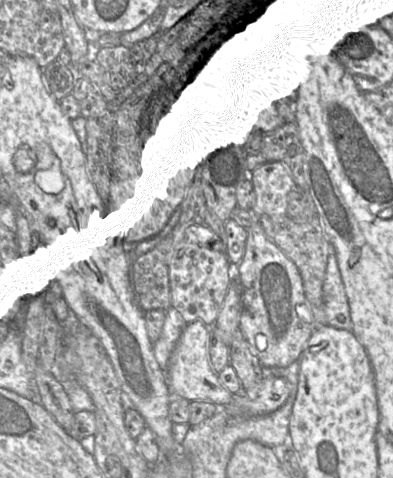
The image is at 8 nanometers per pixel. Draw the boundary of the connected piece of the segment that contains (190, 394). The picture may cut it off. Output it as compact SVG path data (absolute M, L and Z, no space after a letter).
M196 320L187 323L171 354L165 369L166 383L172 395L178 395L189 401L210 401L218 407L229 404L234 394L224 387L213 369L208 356L209 326Z

